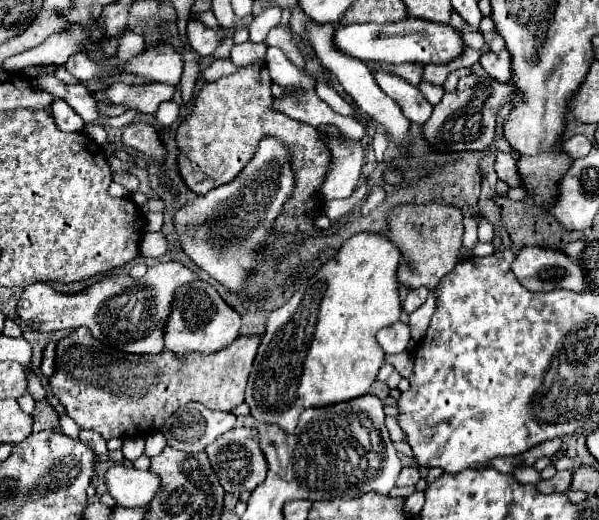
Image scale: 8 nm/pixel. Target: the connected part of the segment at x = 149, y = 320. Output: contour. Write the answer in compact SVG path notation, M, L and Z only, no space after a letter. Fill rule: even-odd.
M162 262L148 268L146 276L138 282L126 274L110 274L102 282L80 294L58 294L46 282L24 288L16 310L24 324L40 332L74 330L86 326L96 340L110 344L130 354L158 354L164 346L164 322L170 312L174 288L196 280L194 270L178 262Z

